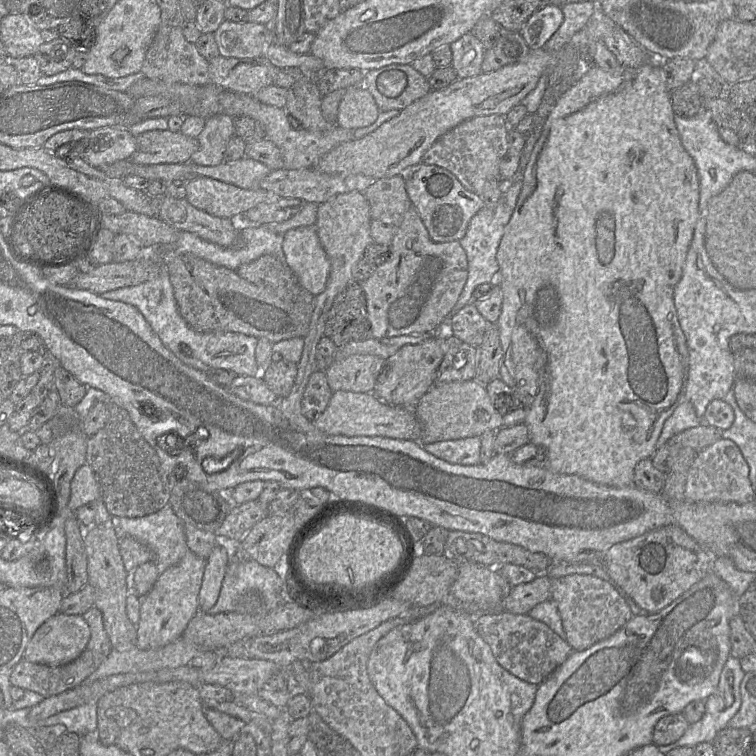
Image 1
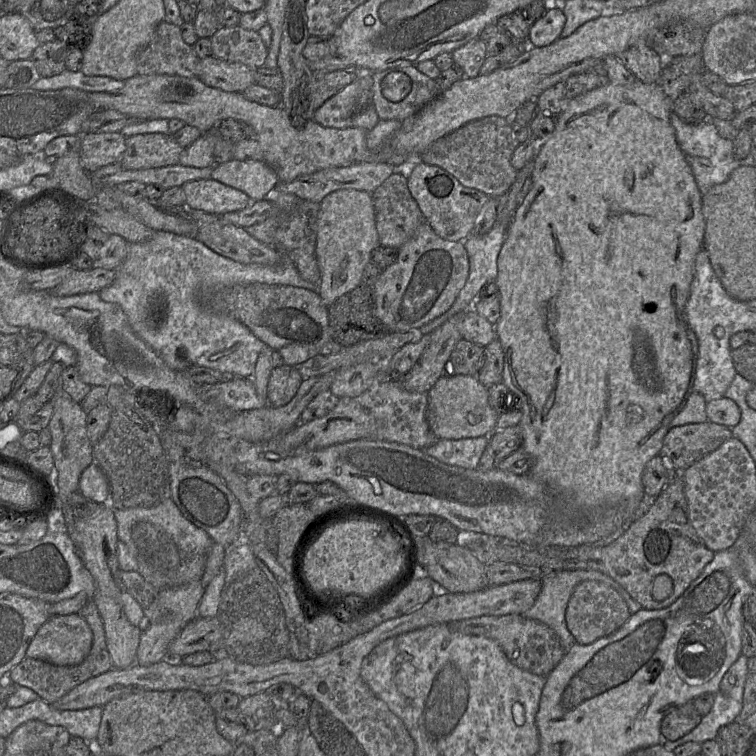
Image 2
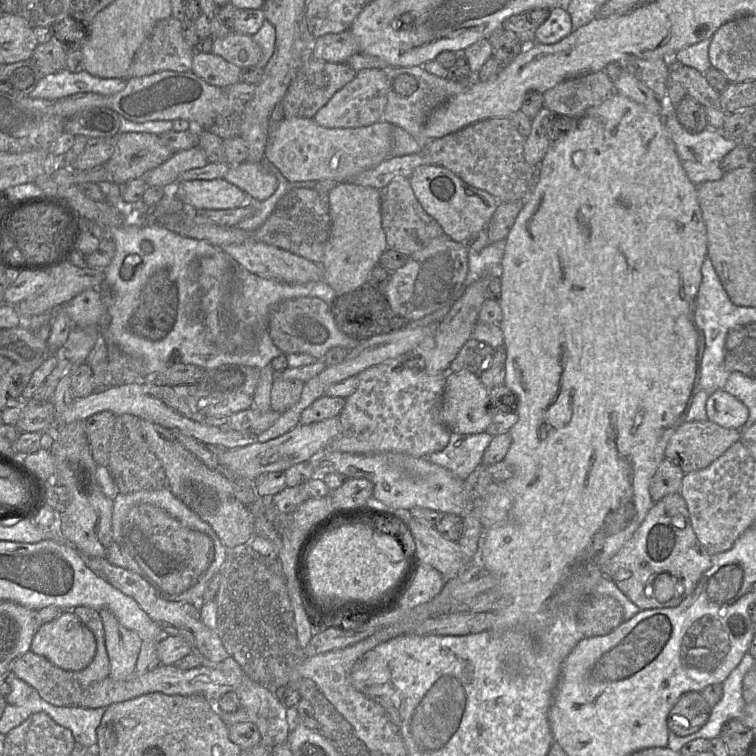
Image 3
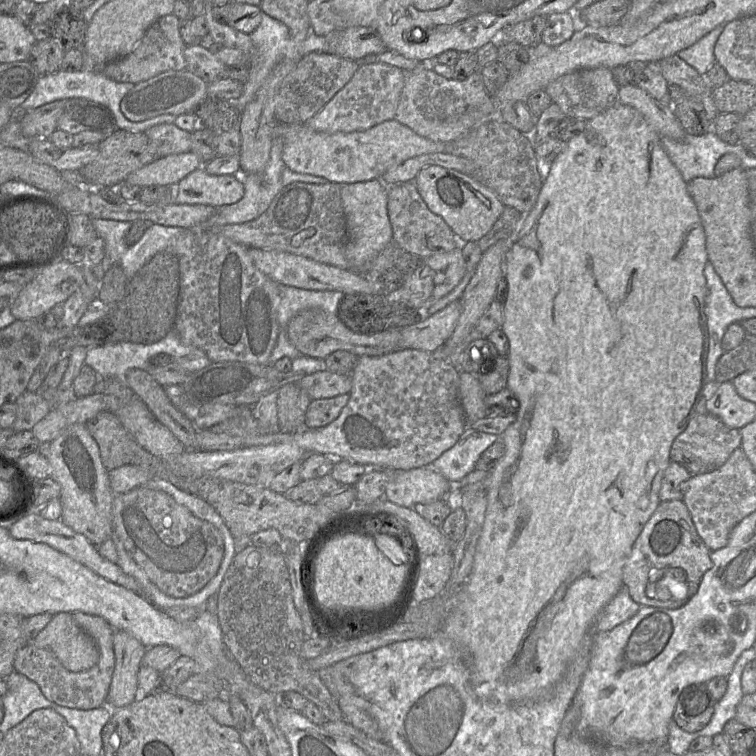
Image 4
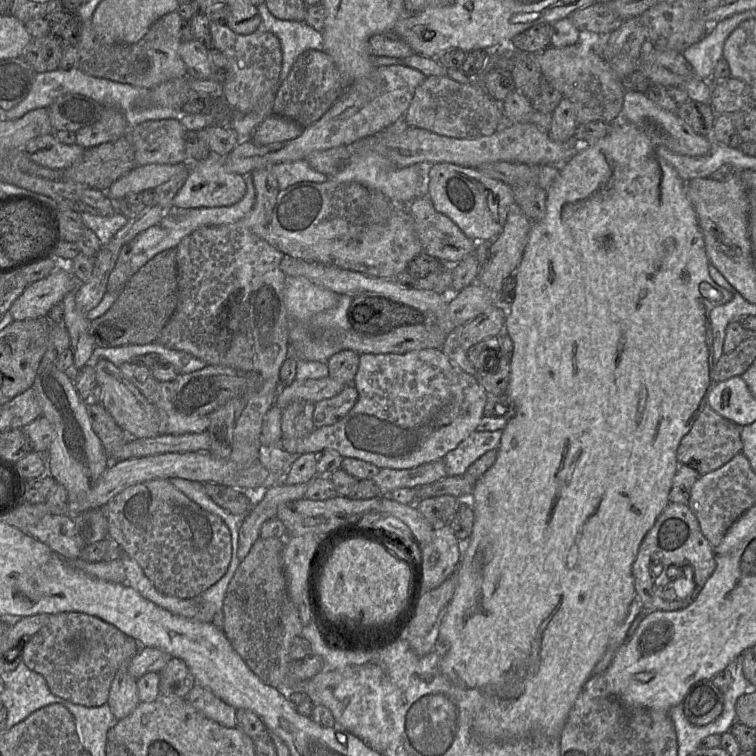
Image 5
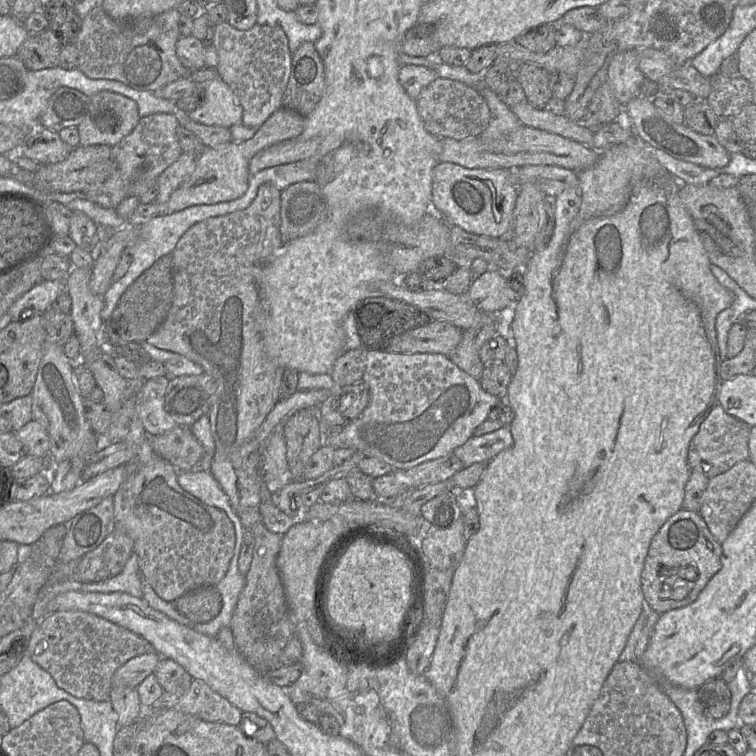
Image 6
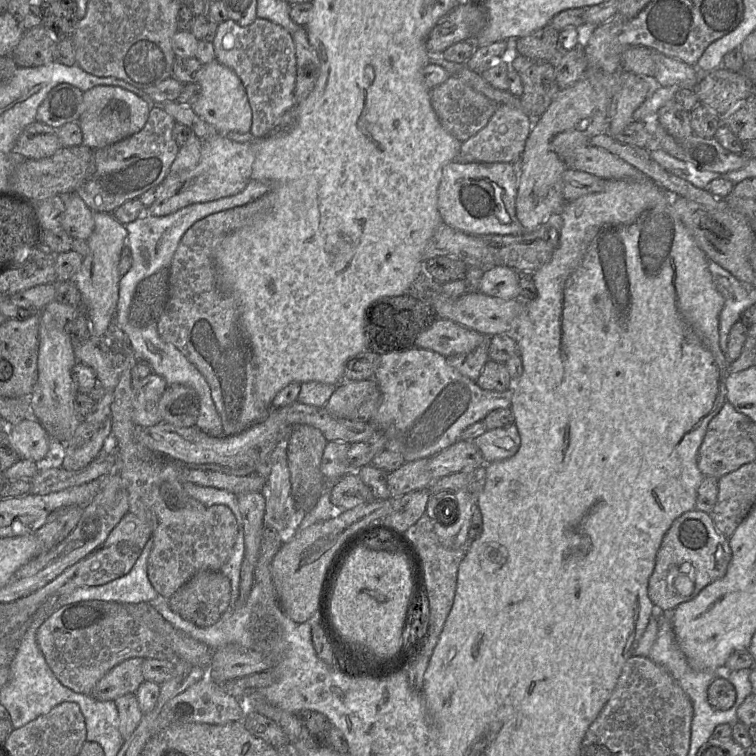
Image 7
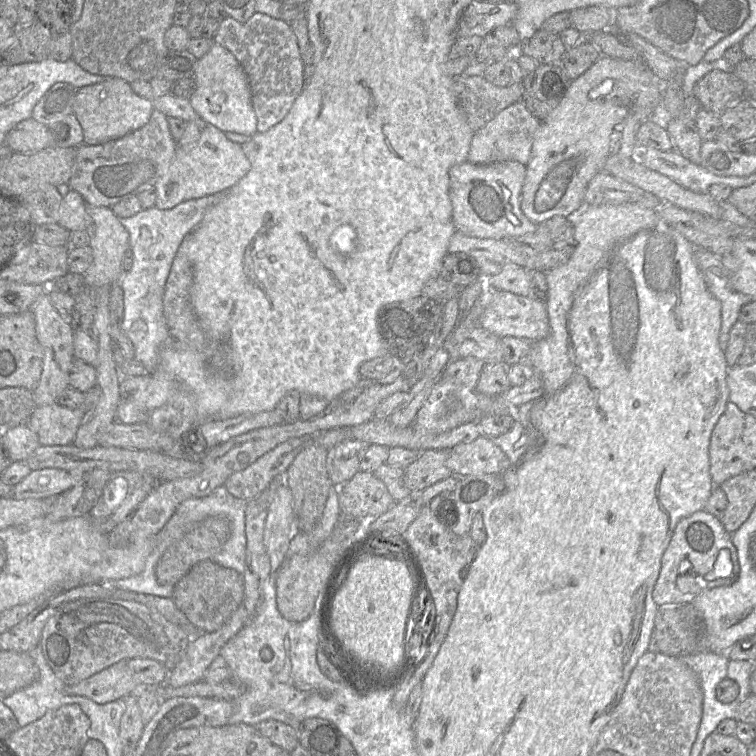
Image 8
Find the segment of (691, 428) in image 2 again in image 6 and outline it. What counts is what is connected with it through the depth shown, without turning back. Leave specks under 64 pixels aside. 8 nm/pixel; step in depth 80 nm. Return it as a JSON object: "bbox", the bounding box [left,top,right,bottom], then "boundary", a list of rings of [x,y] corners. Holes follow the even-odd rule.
{"bbox":[688,405,751,479],"boundary":[[[720,405],[715,406],[702,422],[688,449],[688,465],[711,479],[730,470],[736,464],[749,460],[748,441],[751,427],[728,415]]]}

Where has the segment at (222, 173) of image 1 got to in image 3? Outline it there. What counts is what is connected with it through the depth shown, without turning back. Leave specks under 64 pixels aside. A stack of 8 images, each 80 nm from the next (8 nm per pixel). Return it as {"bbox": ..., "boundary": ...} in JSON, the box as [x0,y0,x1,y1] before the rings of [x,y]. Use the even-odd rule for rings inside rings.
{"bbox":[223,160,277,201],"boundary":[[[264,160],[262,163],[245,161],[230,165],[223,178],[258,201],[270,197],[277,188],[277,178],[268,170]]]}

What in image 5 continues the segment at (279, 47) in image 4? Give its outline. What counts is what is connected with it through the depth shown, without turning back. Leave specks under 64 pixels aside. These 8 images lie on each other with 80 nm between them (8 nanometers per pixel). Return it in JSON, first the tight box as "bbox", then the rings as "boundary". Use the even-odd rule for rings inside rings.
{"bbox":[257,2,323,83],"boundary":[[[265,2],[258,5],[261,22],[257,31],[271,32],[280,41],[282,50],[281,83],[287,78],[296,59],[307,50],[323,51],[322,32],[306,22],[280,20],[274,17]]]}

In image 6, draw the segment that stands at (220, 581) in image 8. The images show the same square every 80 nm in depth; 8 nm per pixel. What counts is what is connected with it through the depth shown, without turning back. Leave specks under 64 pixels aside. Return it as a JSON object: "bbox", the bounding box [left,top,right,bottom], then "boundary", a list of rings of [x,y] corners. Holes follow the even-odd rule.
{"bbox":[173,585,222,624],"boundary":[[[215,585],[202,586],[173,601],[176,609],[195,624],[213,620],[222,609],[222,597]]]}

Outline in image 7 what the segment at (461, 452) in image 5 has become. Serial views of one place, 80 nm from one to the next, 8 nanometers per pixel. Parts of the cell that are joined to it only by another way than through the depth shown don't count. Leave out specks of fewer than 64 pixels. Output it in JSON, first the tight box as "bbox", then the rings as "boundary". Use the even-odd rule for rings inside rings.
{"bbox":[472,424,520,464],"boundary":[[[515,424],[486,431],[472,441],[481,451],[486,464],[513,457],[520,448],[520,435]]]}

